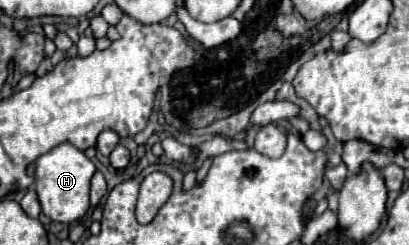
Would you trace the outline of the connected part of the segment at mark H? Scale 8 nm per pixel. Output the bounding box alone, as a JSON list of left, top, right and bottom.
[29,143,95,223]

